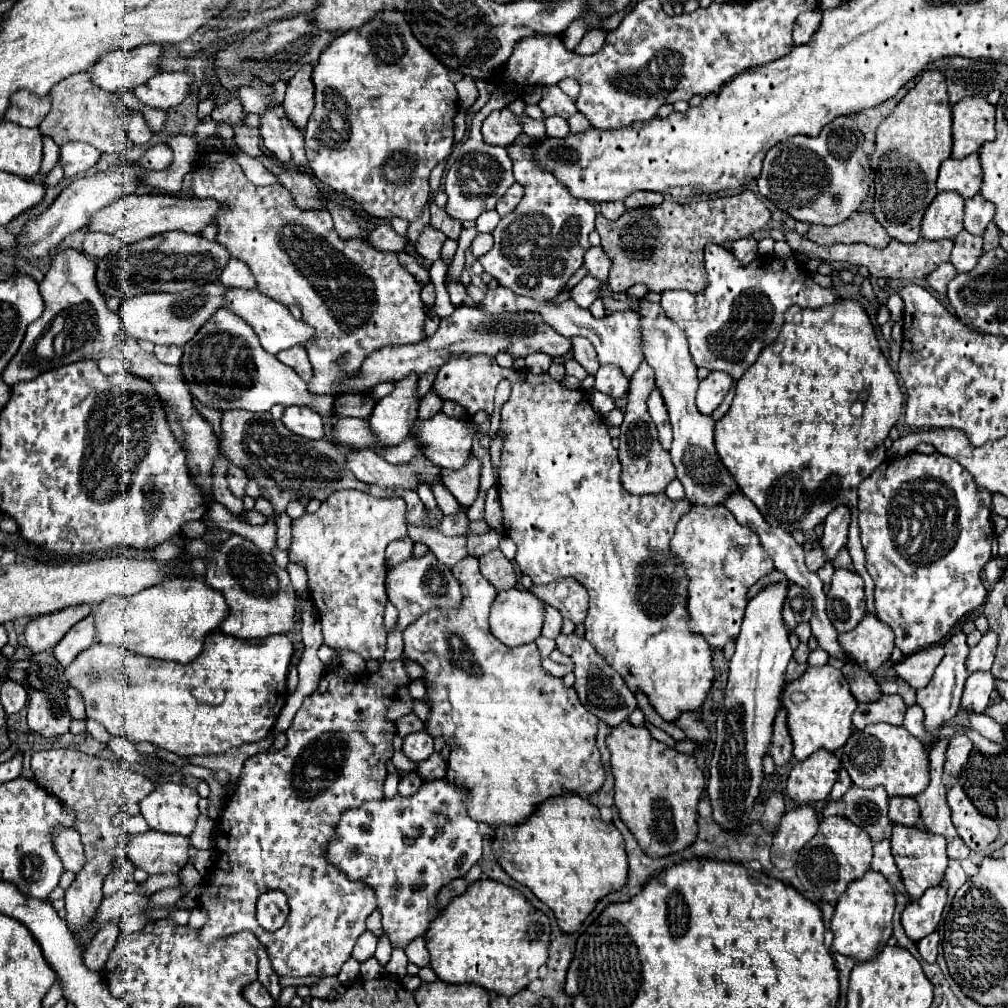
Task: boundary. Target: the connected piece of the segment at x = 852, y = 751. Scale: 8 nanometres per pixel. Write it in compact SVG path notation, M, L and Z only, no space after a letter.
M874 723L862 731L854 731L842 747L842 765L856 787L872 789L882 785L890 797L916 797L930 783L924 745L904 727L894 727L888 723Z

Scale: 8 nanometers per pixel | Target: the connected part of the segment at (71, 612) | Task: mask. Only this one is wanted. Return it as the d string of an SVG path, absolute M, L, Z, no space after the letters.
M90 605L68 607L52 615L40 615L26 625L26 643L34 653L52 649L78 621L88 617L94 609Z

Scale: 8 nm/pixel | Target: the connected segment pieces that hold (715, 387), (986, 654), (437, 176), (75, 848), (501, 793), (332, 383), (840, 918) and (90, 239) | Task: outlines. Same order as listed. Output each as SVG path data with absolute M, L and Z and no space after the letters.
M710 373L706 379L702 379L696 395L698 411L702 415L712 415L712 411L726 397L730 385L732 385L732 377L728 373Z
M988 631L980 643L976 647L970 649L968 659L966 659L966 669L968 673L976 673L976 671L990 671L992 667L992 655L996 653L996 635L992 635L992 631Z
M448 158L441 162L439 165L435 167L430 175L430 195L429 197L433 197L435 192L439 190L441 185L442 175L447 165Z
M58 831L54 837L56 851L64 863L64 869L72 873L80 873L84 867L84 849L80 843L78 831Z
M464 557L460 563L456 563L452 569L452 575L458 579L460 589L462 589L462 601L460 601L460 609L452 609L452 611L442 611L442 609L432 609L428 613L424 613L416 623L412 623L412 627L408 627L408 631L404 631L404 657L408 657L410 661L416 661L424 667L426 671L426 681L428 681L428 701L432 705L430 709L430 717L426 723L426 729L432 737L444 737L444 741L452 747L450 757L448 757L448 779L452 779L452 783L456 783L456 787L464 787L470 791L468 795L468 813L472 815L472 819L480 821L480 823L488 823L494 827L500 825L520 825L524 823L540 803L544 803L550 797L562 795L562 793L576 793L576 795L590 795L596 793L606 779L606 771L604 765L600 761L600 751L596 747L596 733L598 733L598 719L584 711L584 705L580 703L576 691L572 687L564 687L562 679L556 677L548 677L542 667L540 667L540 653L538 647L534 643L522 645L522 647L506 647L504 643L500 643L490 631L488 631L488 611L490 605L496 597L496 589L492 587L492 583L488 583L484 579L484 575L478 569L478 559L476 557Z
M222 149L222 151L200 151L200 155L198 155L198 159L196 159L196 167L194 167L192 189L194 189L194 193L196 193L198 199L214 199L214 201L222 207L222 211L220 211L218 217L216 217L216 227L218 227L216 241L218 241L220 245L224 245L224 247L230 251L230 255L232 255L234 259L240 259L240 261L244 261L244 263L250 267L252 275L254 275L256 281L258 281L258 291L262 291L264 295L272 297L274 301L280 301L280 303L286 305L286 307L298 305L298 307L302 309L304 319L316 329L316 341L310 343L310 347L308 347L308 357L310 357L310 363L312 363L312 367L314 367L314 377L312 377L312 381L308 383L308 387L310 387L312 393L316 393L316 395L338 395L340 383L342 383L346 377L354 375L356 369L360 367L360 363L362 363L374 349L388 347L388 345L408 345L408 343L418 343L418 341L424 339L424 335L422 335L422 323L424 323L424 319L426 319L426 309L424 309L424 303L422 303L422 299L420 299L420 289L422 289L422 287L420 287L420 285L416 283L416 279L406 271L406 267L398 261L398 255L396 255L396 253L376 251L372 245L368 245L368 243L362 241L362 239L342 239L342 237L336 233L334 223L332 223L332 217L330 217L330 213L328 213L326 209L300 209L300 207L294 203L292 195L290 195L282 185L258 187L258 185L250 183L248 177L244 175L240 163L236 161L236 155L230 153L230 151L224 151L224 149Z
M868 871L858 881L852 881L848 889L840 895L834 915L830 921L830 931L834 933L832 947L836 953L852 957L856 963L874 959L886 941L892 937L892 915L894 915L894 889L884 875Z
M86 233L84 237L84 253L90 257L104 259L108 253L118 251L122 243L114 235L104 235L104 233Z

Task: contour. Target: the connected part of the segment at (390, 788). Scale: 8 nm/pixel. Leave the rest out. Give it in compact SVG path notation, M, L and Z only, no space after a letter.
M396 771L388 773L384 779L384 795L396 795L398 793L398 781L400 781L400 775Z

